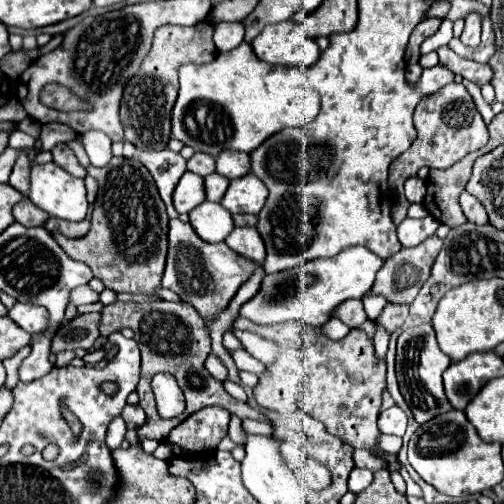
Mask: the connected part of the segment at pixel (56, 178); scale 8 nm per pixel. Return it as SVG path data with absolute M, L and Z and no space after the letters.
M56 163L32 165L30 191L26 197L52 217L66 221L80 221L86 217L88 201L84 179L70 175Z

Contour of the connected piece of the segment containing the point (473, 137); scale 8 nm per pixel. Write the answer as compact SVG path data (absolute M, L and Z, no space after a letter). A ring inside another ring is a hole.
M450 83L444 89L440 89L440 93L434 93L424 101L420 101L420 105L414 111L414 127L418 131L416 141L410 145L410 149L404 155L400 155L390 165L388 183L398 199L392 207L392 221L396 225L400 225L406 219L406 211L410 207L410 203L404 199L404 189L402 189L408 177L416 175L420 167L440 167L440 169L450 167L456 161L460 161L464 155L478 151L488 143L486 123L482 121L480 113L476 111L474 99L470 97L470 93L462 83Z

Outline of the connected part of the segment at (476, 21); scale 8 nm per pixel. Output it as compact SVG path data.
M476 13L466 17L466 27L464 27L464 33L460 35L460 41L472 47L480 43L480 17Z

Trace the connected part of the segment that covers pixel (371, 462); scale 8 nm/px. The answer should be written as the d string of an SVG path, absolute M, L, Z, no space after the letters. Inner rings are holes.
M356 449L354 451L354 465L356 467L366 467L366 469L376 469L376 467L380 467L382 463L368 451L368 449Z

